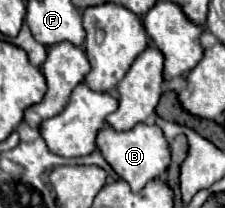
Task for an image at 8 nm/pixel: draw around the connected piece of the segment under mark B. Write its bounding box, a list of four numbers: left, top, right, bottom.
[98,124,172,192]

